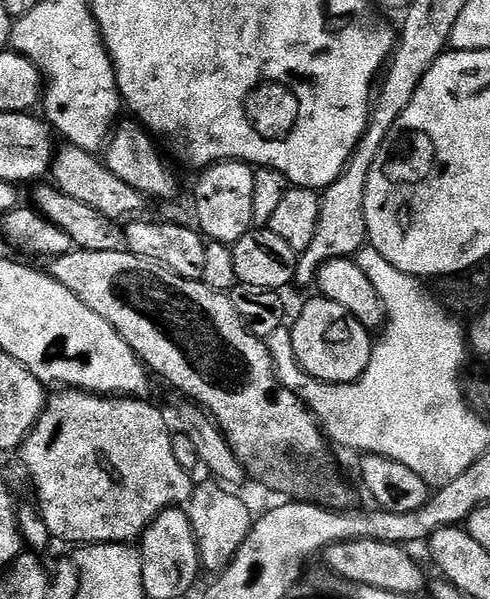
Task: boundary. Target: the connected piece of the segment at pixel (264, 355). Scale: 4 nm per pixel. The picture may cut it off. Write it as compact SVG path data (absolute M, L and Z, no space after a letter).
M74 250L62 256L52 257L50 264L53 265L48 265L47 271L49 275L54 276L63 286L67 286L67 290L71 290L71 294L75 294L75 298L79 298L79 302L83 302L83 306L91 306L91 310L95 310L95 314L99 314L99 318L103 318L108 322L127 341L131 346L131 350L137 355L138 360L149 369L154 377L162 376L171 387L178 388L185 395L182 397L188 398L192 403L204 408L213 417L217 427L221 429L222 434L227 438L231 450L235 450L239 462L245 467L246 473L252 479L254 476L259 483L266 484L271 491L286 492L289 495L286 497L296 498L301 502L312 502L334 510L348 509L345 507L349 504L349 488L339 477L332 476L333 460L329 457L328 450L325 449L327 437L321 431L320 424L318 424L316 417L306 407L305 403L294 392L287 390L279 382L277 371L273 365L273 359L269 353L268 343L262 337L250 332L248 326L241 321L241 315L235 310L232 299L226 293L211 290L200 280L183 278L179 274L172 272L170 268L160 264L157 260L148 260L128 250L108 252L107 254Z

